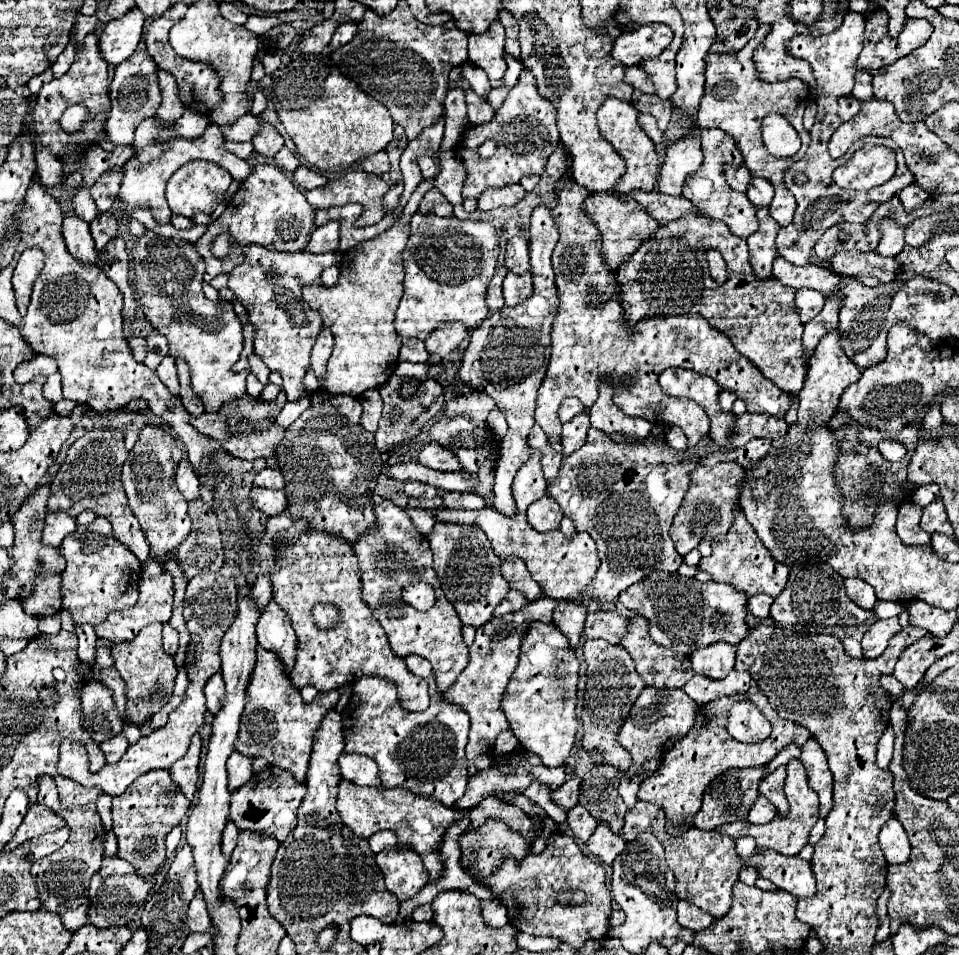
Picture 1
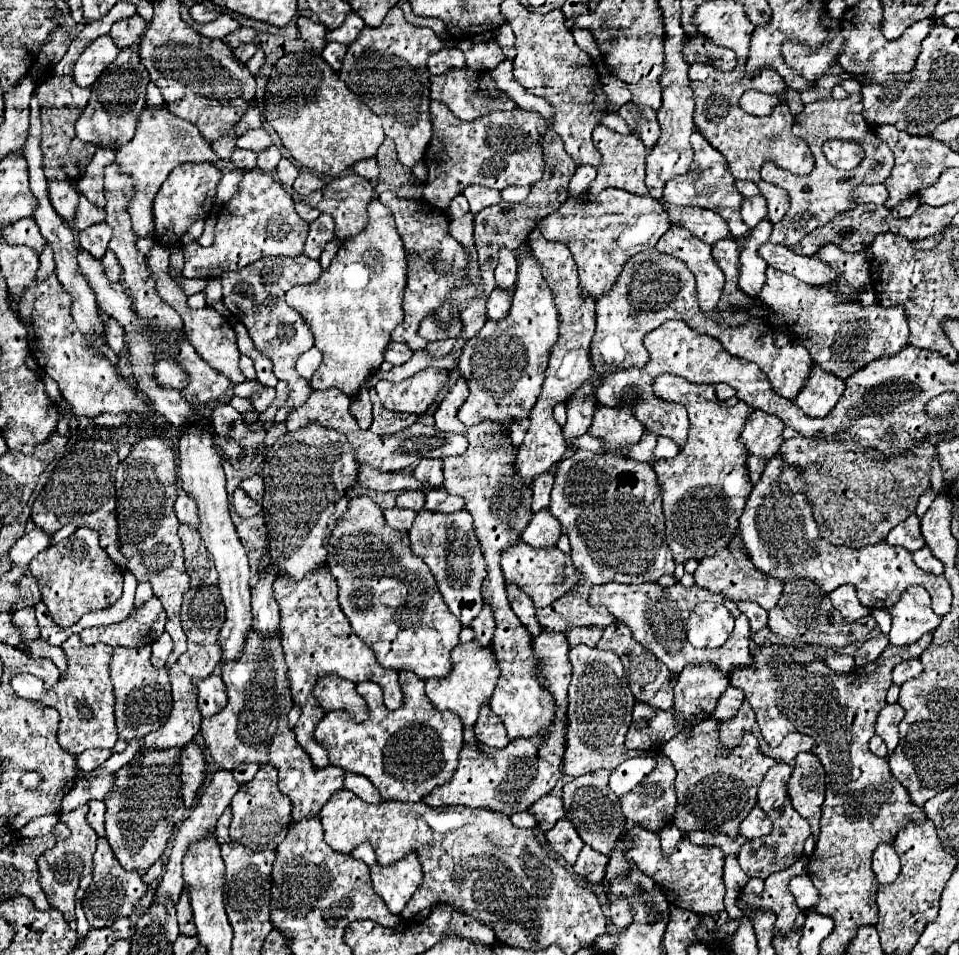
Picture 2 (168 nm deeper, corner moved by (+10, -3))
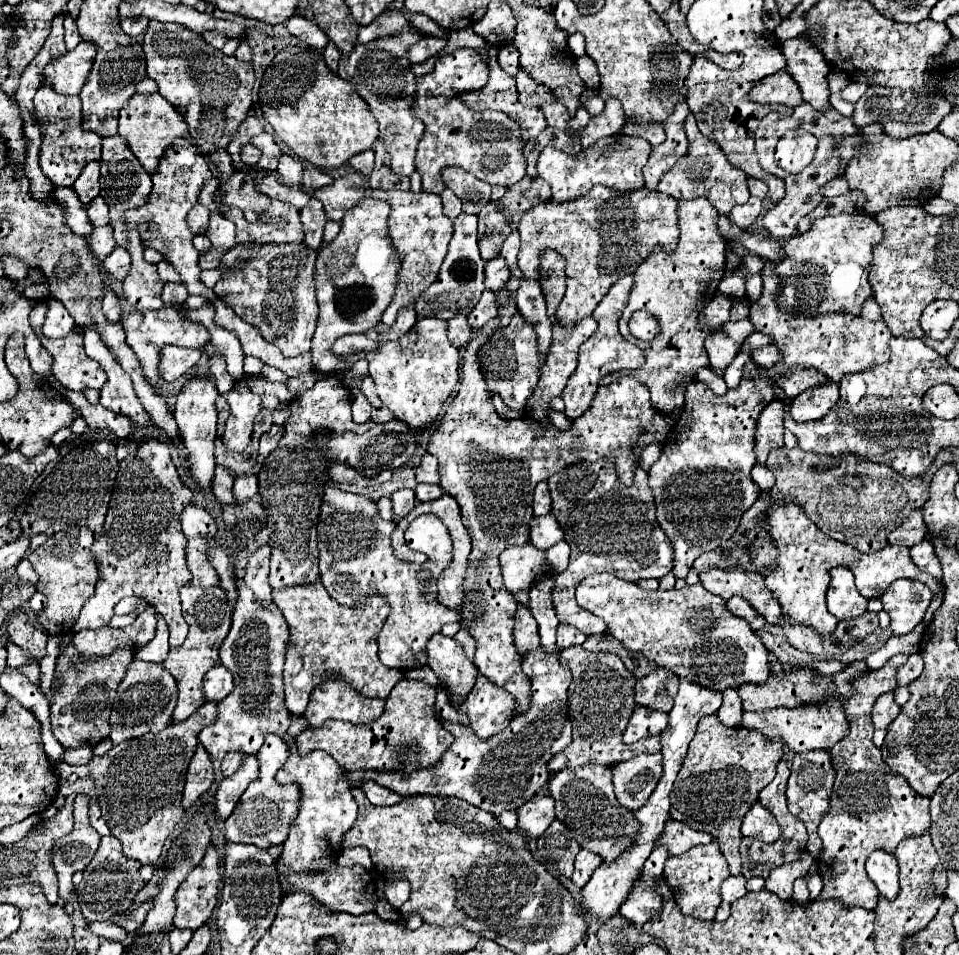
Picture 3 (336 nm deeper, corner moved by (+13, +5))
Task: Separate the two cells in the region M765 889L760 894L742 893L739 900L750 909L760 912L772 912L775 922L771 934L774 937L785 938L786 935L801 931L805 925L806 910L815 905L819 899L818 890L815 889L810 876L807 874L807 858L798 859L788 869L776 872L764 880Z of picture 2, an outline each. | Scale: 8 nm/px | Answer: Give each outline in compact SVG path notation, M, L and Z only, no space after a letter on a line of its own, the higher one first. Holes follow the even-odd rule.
M806 857L798 859L788 869L767 877L763 893L742 893L739 898L750 909L774 913L775 922L771 930L774 937L785 938L801 931L805 925L806 913L795 906L794 896L787 891L787 884L795 874L807 874Z
M795 874L787 884L787 891L794 896L795 906L806 912L810 906L815 905L819 899L818 890L815 889L808 874Z

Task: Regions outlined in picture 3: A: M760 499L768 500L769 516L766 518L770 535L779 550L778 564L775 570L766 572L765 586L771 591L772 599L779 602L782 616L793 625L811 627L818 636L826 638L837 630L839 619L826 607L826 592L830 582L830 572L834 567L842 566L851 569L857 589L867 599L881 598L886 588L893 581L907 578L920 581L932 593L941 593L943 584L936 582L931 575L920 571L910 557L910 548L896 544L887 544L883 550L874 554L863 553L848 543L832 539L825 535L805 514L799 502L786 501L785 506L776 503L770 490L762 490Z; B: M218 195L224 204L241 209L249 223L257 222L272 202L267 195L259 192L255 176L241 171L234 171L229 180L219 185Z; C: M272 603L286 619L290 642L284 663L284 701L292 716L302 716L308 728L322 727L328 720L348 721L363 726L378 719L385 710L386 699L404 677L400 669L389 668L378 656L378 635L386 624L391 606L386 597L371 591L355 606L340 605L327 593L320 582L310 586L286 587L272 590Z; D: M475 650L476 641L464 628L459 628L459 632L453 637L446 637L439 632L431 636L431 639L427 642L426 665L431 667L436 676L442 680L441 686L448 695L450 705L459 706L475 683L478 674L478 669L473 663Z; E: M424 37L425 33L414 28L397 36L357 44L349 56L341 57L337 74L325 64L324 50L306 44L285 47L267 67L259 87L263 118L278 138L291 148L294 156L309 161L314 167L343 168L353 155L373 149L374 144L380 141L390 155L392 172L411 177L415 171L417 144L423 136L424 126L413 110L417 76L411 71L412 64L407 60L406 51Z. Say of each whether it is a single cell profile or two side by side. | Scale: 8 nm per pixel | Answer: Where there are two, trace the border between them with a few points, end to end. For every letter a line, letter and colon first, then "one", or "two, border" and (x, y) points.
A: one
B: one
C: two, border (385, 700), (364, 696), (342, 677), (330, 674), (310, 693), (302, 716)
D: two, border (453, 637), (463, 653), (472, 660)
E: two, border (337, 74), (354, 89), (368, 107), (377, 124), (377, 138), (379, 140)

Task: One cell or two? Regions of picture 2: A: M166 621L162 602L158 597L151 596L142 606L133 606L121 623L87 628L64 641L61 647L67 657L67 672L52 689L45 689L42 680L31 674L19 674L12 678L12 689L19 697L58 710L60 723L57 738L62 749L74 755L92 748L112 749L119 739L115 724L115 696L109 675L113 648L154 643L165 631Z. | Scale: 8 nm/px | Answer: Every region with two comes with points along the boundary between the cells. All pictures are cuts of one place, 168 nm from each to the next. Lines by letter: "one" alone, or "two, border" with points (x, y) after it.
A: two, border (79, 635), (80, 639), (86, 644), (100, 641), (112, 648)

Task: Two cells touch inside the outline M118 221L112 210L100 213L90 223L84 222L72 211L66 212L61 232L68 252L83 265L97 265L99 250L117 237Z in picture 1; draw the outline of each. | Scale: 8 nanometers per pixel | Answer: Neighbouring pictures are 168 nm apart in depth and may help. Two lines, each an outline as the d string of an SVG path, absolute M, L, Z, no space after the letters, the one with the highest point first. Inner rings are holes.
M113 211L100 213L89 223L90 233L95 242L97 250L103 250L114 237L117 237L119 219L115 217Z
M72 211L66 212L63 218L61 232L68 252L81 264L97 265L100 260L99 250L90 233L89 223L84 222Z

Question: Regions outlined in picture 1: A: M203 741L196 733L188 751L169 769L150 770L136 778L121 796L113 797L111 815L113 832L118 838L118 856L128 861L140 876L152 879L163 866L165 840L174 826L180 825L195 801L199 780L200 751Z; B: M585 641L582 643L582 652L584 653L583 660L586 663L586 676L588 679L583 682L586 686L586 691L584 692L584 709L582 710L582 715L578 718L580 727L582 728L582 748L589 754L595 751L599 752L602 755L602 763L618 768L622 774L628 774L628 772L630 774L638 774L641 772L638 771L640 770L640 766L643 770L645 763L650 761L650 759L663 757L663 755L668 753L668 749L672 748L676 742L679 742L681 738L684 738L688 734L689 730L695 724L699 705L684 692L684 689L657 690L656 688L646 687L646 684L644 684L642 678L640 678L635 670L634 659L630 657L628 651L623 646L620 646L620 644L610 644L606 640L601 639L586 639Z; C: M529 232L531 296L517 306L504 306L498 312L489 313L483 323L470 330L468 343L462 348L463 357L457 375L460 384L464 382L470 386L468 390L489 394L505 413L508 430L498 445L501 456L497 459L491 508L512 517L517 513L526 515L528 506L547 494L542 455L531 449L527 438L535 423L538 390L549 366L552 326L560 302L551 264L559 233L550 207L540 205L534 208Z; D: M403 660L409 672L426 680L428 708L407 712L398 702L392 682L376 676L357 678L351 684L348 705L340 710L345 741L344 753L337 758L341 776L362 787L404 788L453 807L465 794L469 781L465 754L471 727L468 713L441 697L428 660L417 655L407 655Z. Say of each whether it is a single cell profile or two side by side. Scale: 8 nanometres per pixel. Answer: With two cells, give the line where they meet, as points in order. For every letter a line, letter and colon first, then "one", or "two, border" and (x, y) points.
A: two, border (169, 769), (173, 782), (191, 802)
B: two, border (645, 686), (631, 706), (616, 737), (631, 756), (629, 771)
C: two, border (532, 450), (519, 467), (511, 483), (512, 499), (517, 512)
D: two, border (344, 753), (367, 755), (377, 766), (382, 786)

